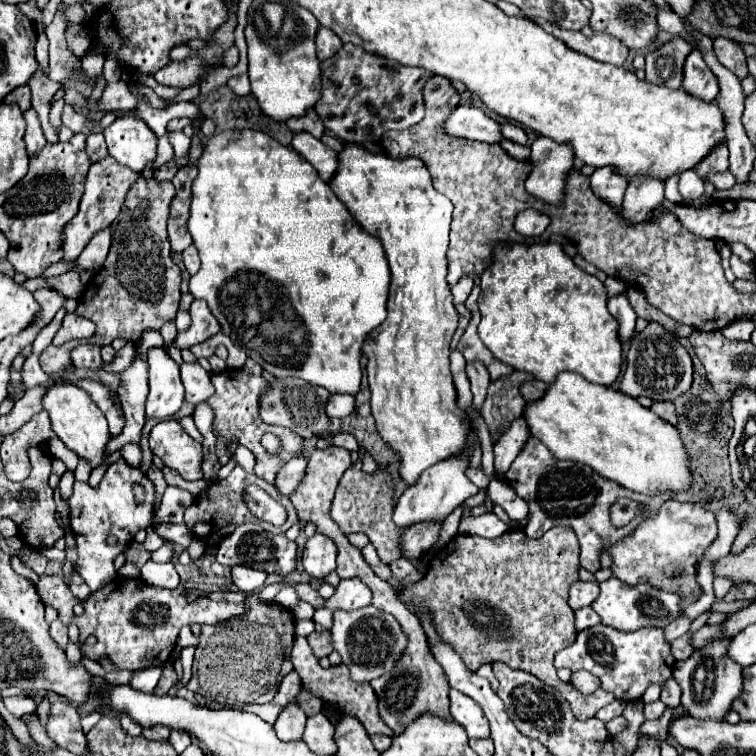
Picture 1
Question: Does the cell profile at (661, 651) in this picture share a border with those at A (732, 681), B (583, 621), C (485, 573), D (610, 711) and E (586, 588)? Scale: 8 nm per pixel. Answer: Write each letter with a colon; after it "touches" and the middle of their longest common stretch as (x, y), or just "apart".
A: touches (673, 668)
B: touches (588, 627)
C: touches (562, 649)
D: touches (621, 699)
E: apart

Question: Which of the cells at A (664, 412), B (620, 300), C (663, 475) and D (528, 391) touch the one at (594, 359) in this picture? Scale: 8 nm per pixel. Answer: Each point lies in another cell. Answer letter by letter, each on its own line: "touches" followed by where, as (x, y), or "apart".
A: apart
B: touches (615, 319)
C: touches (583, 377)
D: touches (540, 380)

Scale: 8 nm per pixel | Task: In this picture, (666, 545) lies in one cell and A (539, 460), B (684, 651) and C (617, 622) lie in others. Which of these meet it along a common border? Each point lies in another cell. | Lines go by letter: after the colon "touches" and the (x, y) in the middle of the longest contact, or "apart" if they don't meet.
A: touches (640, 523)
B: apart
C: touches (654, 586)

